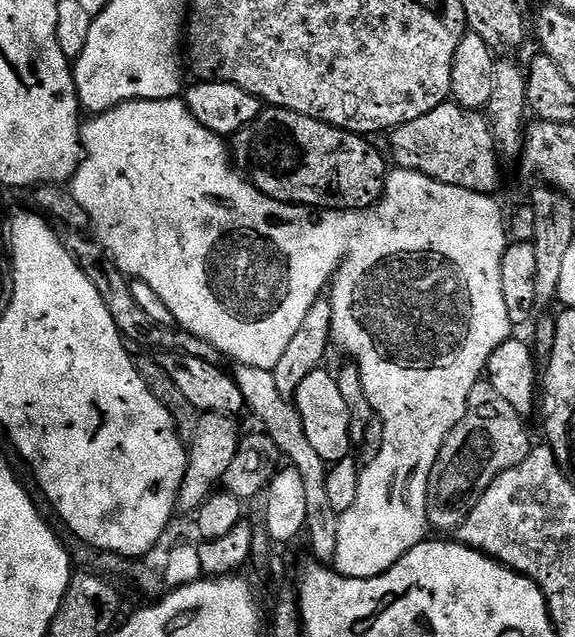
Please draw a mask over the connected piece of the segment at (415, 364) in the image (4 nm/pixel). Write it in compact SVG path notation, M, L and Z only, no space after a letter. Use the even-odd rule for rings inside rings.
M135 99L129 103L120 103L114 109L89 118L80 129L82 158L75 175L70 180L72 196L78 201L81 212L92 218L96 226L95 234L105 251L120 266L121 271L129 277L141 279L166 303L166 308L176 318L183 330L204 339L215 347L221 356L229 355L243 367L257 367L273 371L286 351L286 345L306 320L311 306L325 294L324 286L332 279L332 274L339 269L340 279L348 283L356 274L361 275L360 287L336 287L330 294L332 305L332 336L335 346L340 346L346 354L352 355L351 362L360 369L362 389L368 398L368 406L384 422L384 440L380 443L380 452L373 457L360 473L358 497L354 505L340 515L338 525L338 549L334 560L335 570L347 579L369 579L389 571L410 549L429 538L428 526L428 482L438 453L448 439L449 433L462 421L468 408L468 398L476 383L488 370L488 362L494 349L502 346L507 339L513 338L514 328L506 313L506 301L502 297L502 257L510 242L506 230L506 219L500 216L496 203L488 195L479 195L476 191L458 189L434 181L417 171L396 169L389 174L384 189L384 197L375 207L363 211L322 211L311 207L298 207L295 203L283 203L266 197L237 168L230 158L225 140L203 127L188 112L187 102L175 99ZM167 239L172 239L172 255L164 251L168 247Z

